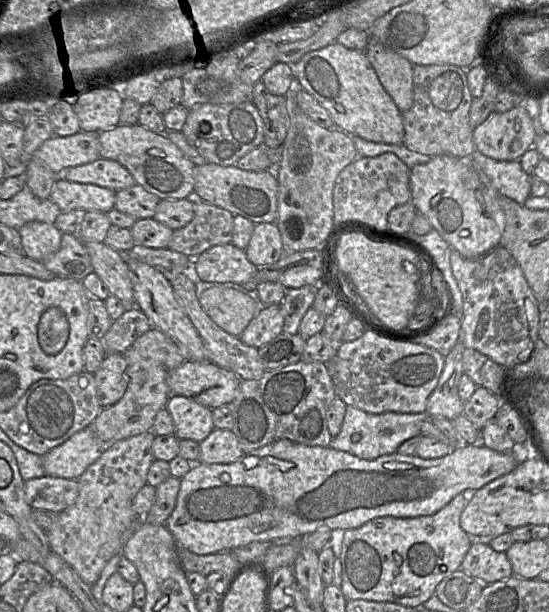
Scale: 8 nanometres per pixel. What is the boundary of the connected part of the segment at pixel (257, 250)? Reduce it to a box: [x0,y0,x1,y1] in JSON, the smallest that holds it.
[245,223,283,267]

